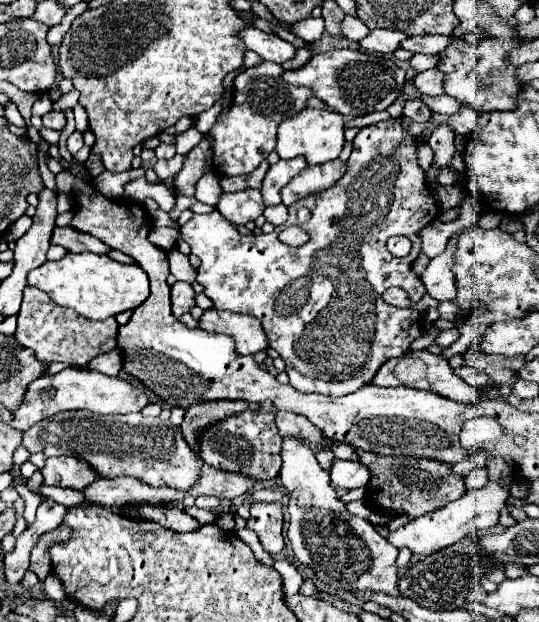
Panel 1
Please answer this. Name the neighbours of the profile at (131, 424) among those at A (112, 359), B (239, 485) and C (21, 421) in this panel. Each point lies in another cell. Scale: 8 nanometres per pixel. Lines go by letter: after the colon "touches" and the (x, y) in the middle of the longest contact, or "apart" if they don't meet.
A: apart
B: touches (197, 478)
C: touches (81, 409)

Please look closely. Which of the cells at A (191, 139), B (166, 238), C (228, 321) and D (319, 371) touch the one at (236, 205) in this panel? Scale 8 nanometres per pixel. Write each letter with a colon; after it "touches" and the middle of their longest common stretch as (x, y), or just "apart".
A: apart
B: apart
C: apart
D: touches (225, 219)

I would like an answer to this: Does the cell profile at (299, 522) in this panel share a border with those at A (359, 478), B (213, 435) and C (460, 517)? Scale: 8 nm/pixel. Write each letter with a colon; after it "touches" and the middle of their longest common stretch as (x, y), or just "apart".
A: touches (331, 480)
B: touches (280, 456)
C: touches (392, 543)

